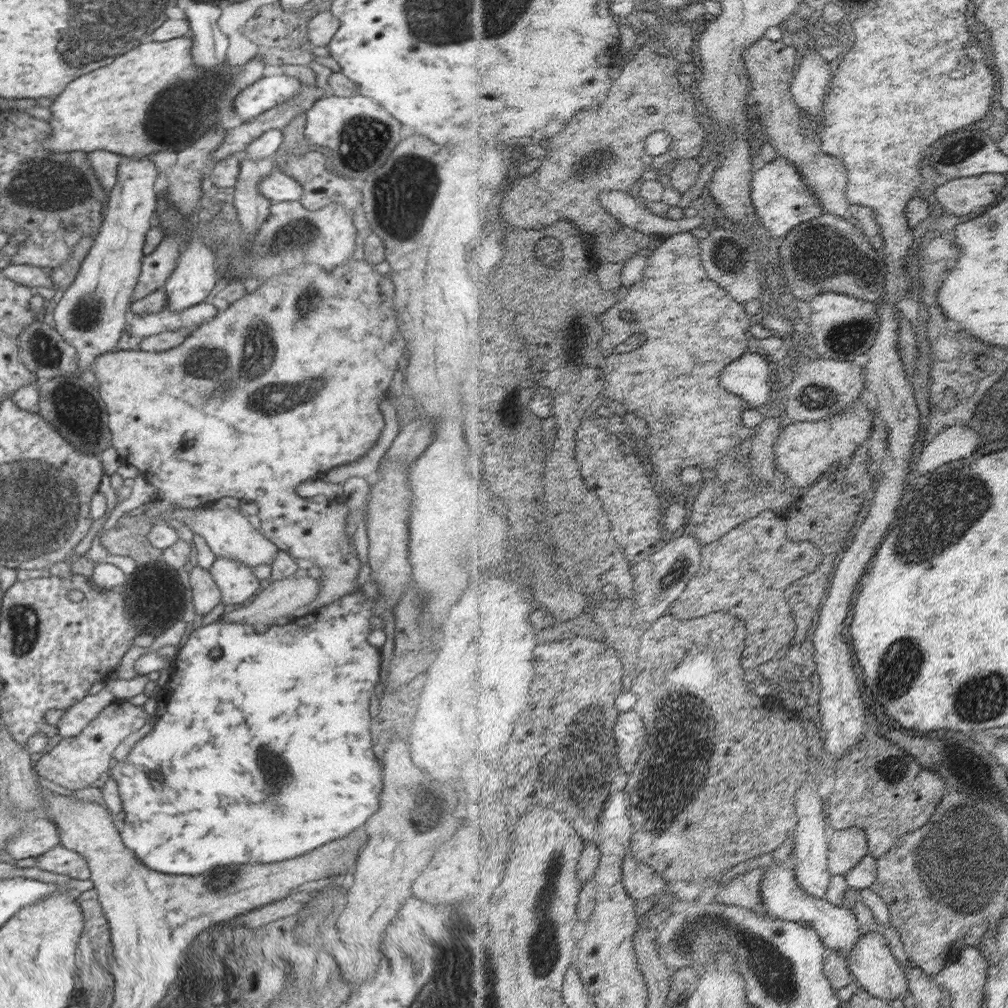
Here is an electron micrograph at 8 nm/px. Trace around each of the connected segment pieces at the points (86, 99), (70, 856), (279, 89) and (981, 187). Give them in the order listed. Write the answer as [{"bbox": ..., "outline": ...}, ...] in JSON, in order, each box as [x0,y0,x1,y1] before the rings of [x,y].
[{"bbox":[44,35,199,156],"outline":[[[189,35],[162,42],[147,39],[133,49],[129,49],[128,52],[115,57],[116,60],[113,59],[112,64],[80,75],[68,84],[68,88],[63,90],[62,94],[51,98],[54,101],[50,107],[52,117],[48,120],[51,133],[44,139],[45,149],[54,152],[80,151],[83,154],[98,149],[124,156],[149,155],[164,150],[164,146],[150,140],[148,134],[144,136],[146,132],[144,124],[148,120],[148,112],[156,102],[160,90],[166,90],[168,86],[176,86],[176,84],[194,82],[194,78],[198,76],[199,70],[193,63],[192,47],[193,40]]]},{"bbox":[35,845,92,880],"outline":[[[61,845],[53,847],[36,859],[35,866],[41,870],[44,877],[55,873],[69,876],[71,879],[90,880],[92,876],[88,862],[77,852]]]},{"bbox":[236,74,302,123],"outline":[[[284,74],[262,77],[236,97],[236,114],[243,120],[242,123],[246,123],[280,103],[288,102],[301,92],[302,84],[297,77]]]},{"bbox":[935,173,1004,216],"outline":[[[984,173],[976,176],[950,179],[935,190],[935,198],[946,214],[964,216],[990,206],[1002,192],[1004,174]]]}]

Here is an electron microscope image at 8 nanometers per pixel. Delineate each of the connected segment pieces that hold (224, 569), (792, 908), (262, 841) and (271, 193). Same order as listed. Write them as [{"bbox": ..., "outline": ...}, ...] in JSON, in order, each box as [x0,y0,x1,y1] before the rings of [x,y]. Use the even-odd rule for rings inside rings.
[{"bbox":[209,557,262,605],"outline":[[[218,557],[209,568],[212,578],[221,590],[221,602],[224,604],[244,605],[262,588],[252,567],[247,564]]]},{"bbox":[762,863,864,957],"outline":[[[776,863],[768,866],[767,876],[764,876],[762,899],[766,903],[767,912],[772,917],[778,919],[792,920],[814,926],[823,938],[829,951],[839,950],[846,957],[852,955],[864,935],[858,915],[854,912],[854,909],[845,908],[844,905],[829,903],[827,900],[810,895],[798,883],[796,867],[786,869],[783,865]]]},{"bbox":[109,588,382,877],"outline":[[[362,588],[355,589],[337,601],[314,610],[309,615],[293,617],[285,626],[272,625],[262,634],[253,630],[253,626],[247,623],[236,625],[236,623],[214,622],[196,629],[190,635],[186,645],[180,647],[177,657],[170,664],[170,680],[163,687],[161,696],[156,699],[158,724],[134,745],[126,761],[118,761],[109,772],[109,778],[118,783],[122,812],[126,813],[125,828],[120,833],[121,840],[138,861],[164,875],[192,877],[217,871],[220,869],[218,866],[280,862],[304,855],[322,845],[332,843],[336,838],[348,836],[378,810],[380,806],[378,794],[382,792],[382,768],[372,750],[370,710],[368,710],[370,696],[380,680],[381,667],[381,652],[368,641],[368,634],[371,632],[369,619],[374,615],[376,601],[375,598],[371,598],[370,601],[364,595]],[[144,772],[160,772],[164,780],[162,782],[150,780]],[[130,784],[132,786],[136,784],[138,788],[140,786],[150,788],[146,792],[152,792],[152,794],[132,794]]]},{"bbox":[258,169,302,203],"outline":[[[275,169],[265,176],[258,185],[260,192],[272,203],[298,201],[302,196],[302,186],[290,174]]]}]

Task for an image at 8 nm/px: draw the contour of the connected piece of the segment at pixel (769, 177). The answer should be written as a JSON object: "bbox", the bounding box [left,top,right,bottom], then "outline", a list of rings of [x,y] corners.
{"bbox":[753,156,826,242],"outline":[[[779,156],[755,172],[753,201],[761,221],[768,227],[773,237],[781,242],[782,238],[786,238],[794,230],[794,227],[800,226],[807,220],[820,218],[826,213],[822,201],[804,178],[799,166],[788,158]]]}

